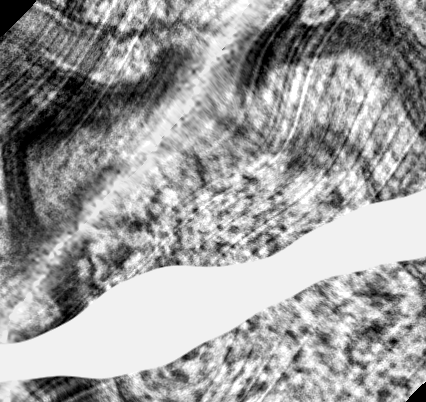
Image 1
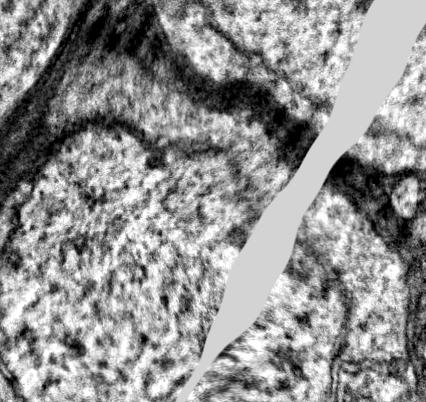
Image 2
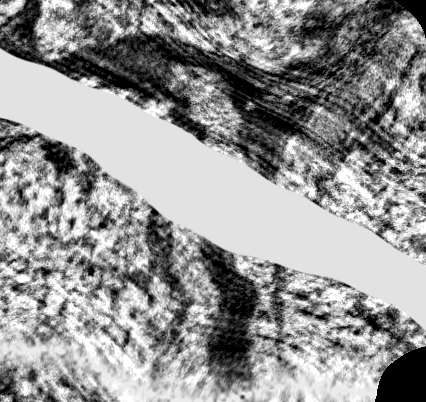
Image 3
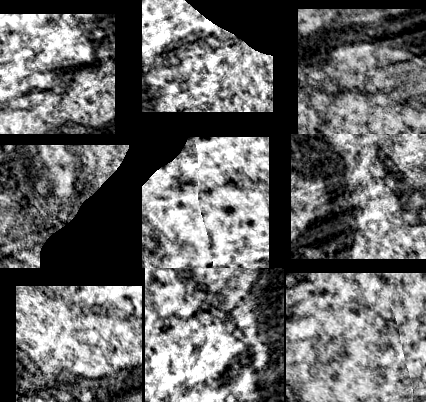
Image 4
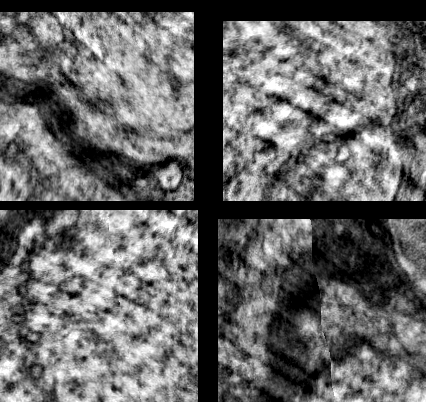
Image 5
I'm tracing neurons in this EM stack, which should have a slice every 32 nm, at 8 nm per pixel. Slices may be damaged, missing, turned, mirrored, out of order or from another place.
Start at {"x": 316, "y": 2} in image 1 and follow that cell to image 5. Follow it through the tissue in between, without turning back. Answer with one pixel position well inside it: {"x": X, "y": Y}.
{"x": 170, "y": 177}

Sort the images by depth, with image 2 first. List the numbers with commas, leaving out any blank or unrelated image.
2, 1, 3, 4, 5

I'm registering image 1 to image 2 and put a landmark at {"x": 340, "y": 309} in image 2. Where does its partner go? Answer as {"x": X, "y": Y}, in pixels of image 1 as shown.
{"x": 353, "y": 158}

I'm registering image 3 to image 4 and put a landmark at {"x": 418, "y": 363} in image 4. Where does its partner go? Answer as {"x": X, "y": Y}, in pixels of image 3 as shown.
{"x": 133, "y": 319}

